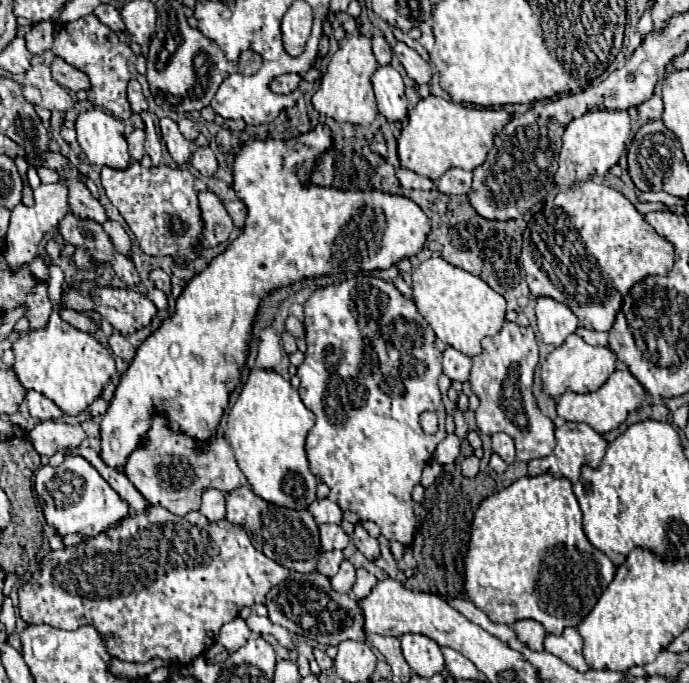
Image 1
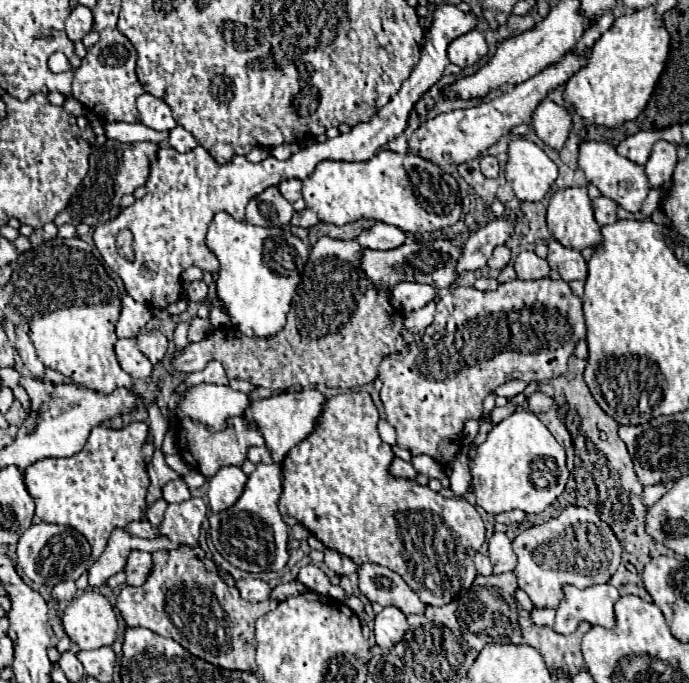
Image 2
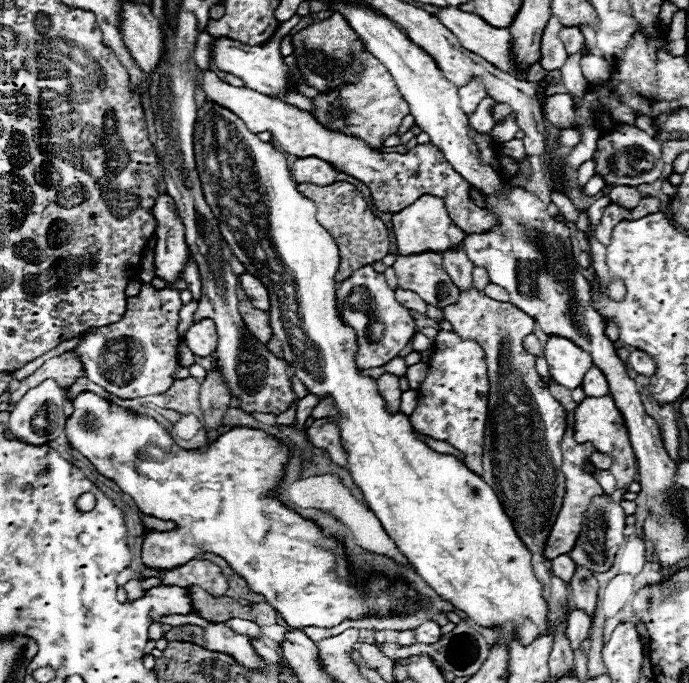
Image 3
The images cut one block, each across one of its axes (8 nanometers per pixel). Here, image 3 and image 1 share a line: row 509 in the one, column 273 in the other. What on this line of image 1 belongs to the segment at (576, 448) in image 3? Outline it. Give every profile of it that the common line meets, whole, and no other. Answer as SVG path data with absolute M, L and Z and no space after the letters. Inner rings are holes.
M148 506L148 512L138 512L136 516L126 516L124 520L120 520L114 528L108 528L104 532L100 532L98 536L92 536L84 542L80 542L78 546L68 546L62 550L50 550L42 562L40 568L36 570L36 574L22 584L22 588L18 590L18 600L20 600L20 616L26 624L50 624L56 628L78 628L78 626L94 626L100 636L106 640L106 648L108 654L112 658L118 658L122 662L148 662L154 658L162 658L168 660L170 666L188 666L192 660L196 660L202 652L206 652L218 638L220 628L234 620L240 610L244 606L254 606L254 604L264 604L266 594L270 588L274 588L276 584L280 584L282 580L288 578L288 570L280 564L276 564L274 560L266 558L264 554L260 554L252 542L250 536L244 532L244 528L230 524L228 520L218 520L218 522L208 522L200 512L188 512L184 516L174 516L164 508L156 508L156 506Z

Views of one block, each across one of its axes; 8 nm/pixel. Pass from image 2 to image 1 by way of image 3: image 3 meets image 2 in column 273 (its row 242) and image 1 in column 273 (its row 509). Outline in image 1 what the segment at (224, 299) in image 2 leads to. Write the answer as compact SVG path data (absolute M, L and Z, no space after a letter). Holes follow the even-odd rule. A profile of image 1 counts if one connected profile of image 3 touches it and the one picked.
M252 368L228 414L226 440L252 490L266 502L302 510L316 500L316 478L308 468L304 440L314 426L314 414L302 404L298 390L278 372Z

